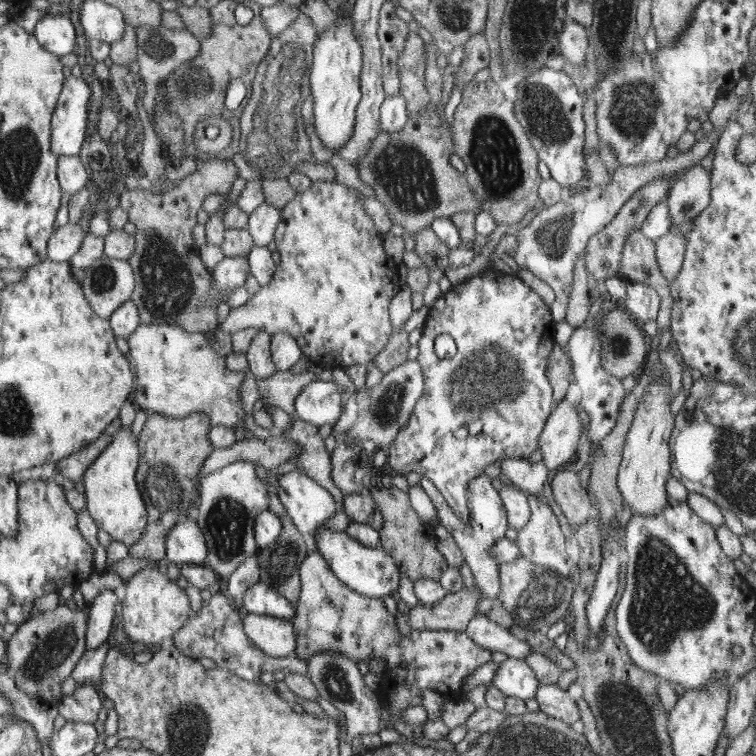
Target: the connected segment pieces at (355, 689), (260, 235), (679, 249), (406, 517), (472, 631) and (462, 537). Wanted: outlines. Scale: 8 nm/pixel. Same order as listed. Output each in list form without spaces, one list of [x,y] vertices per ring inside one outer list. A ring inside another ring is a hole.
[[[322,651],[312,655],[306,665],[311,668],[310,680],[314,683],[319,697],[327,700],[333,707],[348,719],[348,736],[354,738],[358,734],[378,734],[382,728],[380,702],[375,691],[366,688],[358,666],[346,655],[334,651]]]
[[[263,203],[254,209],[248,217],[247,229],[255,237],[256,246],[267,247],[275,240],[274,228],[281,222],[280,210]]]
[[[670,232],[663,234],[655,243],[659,269],[669,284],[671,284],[680,272],[686,247],[685,234]]]
[[[395,486],[372,489],[374,500],[377,502],[383,516],[382,529],[379,532],[379,548],[391,554],[399,564],[400,574],[407,575],[412,581],[431,578],[436,581],[449,566],[445,557],[437,549],[435,528],[426,523],[411,507],[409,495]]]
[[[476,614],[470,619],[465,632],[477,645],[483,645],[492,653],[498,652],[518,660],[526,660],[525,656],[532,652],[527,645],[526,628],[515,624],[510,629],[503,628],[482,614]]]
[[[484,472],[484,474],[472,480],[470,484],[467,504],[472,513],[468,521],[462,521],[455,514],[454,510],[448,506],[446,499],[440,494],[440,491],[431,483],[430,479],[422,478],[420,485],[429,494],[433,505],[437,508],[437,516],[441,520],[441,525],[454,537],[456,545],[462,551],[465,562],[472,569],[472,574],[474,574],[475,578],[474,582],[480,588],[482,596],[484,598],[498,598],[501,592],[500,580],[498,580],[498,564],[488,556],[488,548],[490,546],[493,549],[495,548],[496,543],[504,536],[509,521],[507,520],[505,504],[502,504],[503,500],[500,500],[498,490],[492,488],[492,482],[490,482],[488,475]]]

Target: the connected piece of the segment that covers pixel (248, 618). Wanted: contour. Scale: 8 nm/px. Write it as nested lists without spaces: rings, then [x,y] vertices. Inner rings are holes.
[[[243,612],[247,636],[268,656],[285,657],[298,647],[298,634],[292,620]]]

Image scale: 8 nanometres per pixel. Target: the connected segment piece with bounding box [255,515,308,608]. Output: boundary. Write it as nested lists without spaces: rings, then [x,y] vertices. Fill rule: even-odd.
[[[284,515],[279,518],[282,522],[282,534],[278,540],[270,544],[266,549],[259,549],[255,552],[255,560],[258,561],[260,572],[259,580],[266,583],[269,588],[278,592],[282,597],[288,598],[295,606],[301,592],[300,566],[308,554],[306,538],[297,530],[293,520]]]

